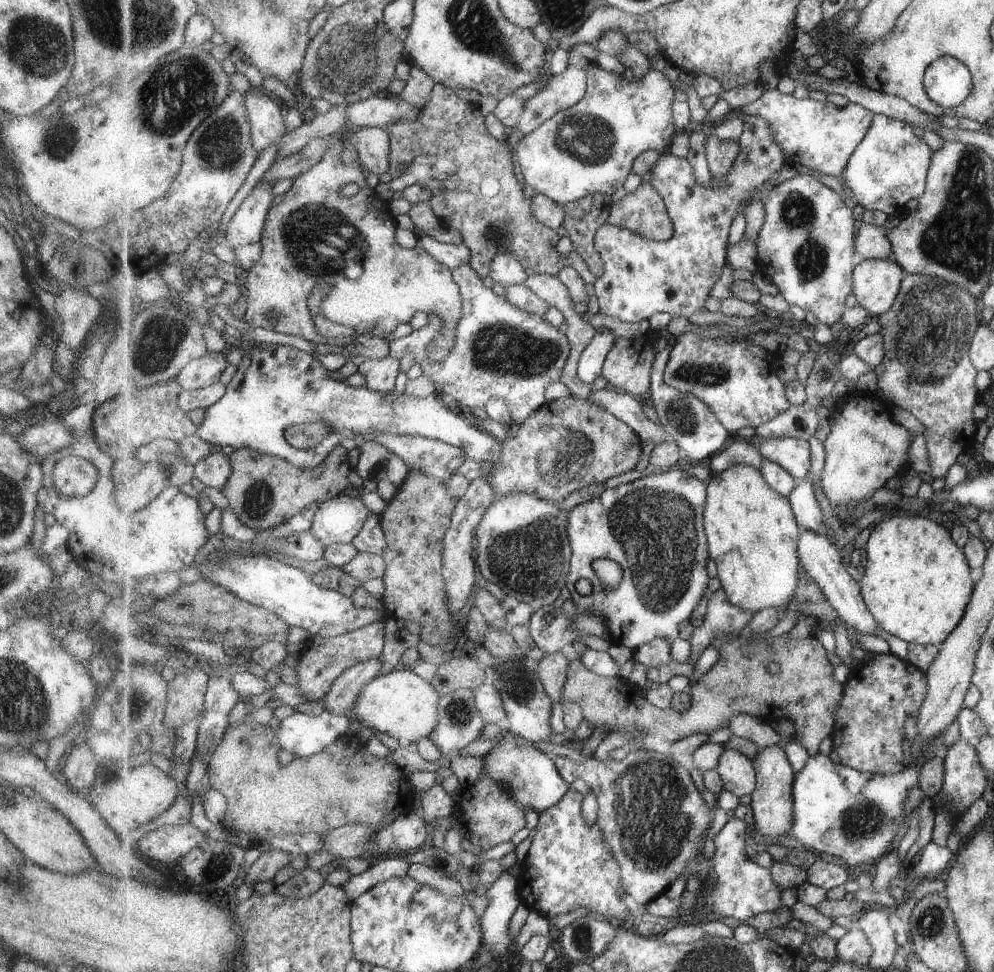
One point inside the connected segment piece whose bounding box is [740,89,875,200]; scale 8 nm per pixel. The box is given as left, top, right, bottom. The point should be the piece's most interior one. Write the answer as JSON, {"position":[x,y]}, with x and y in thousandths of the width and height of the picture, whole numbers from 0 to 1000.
{"position":[829,140]}

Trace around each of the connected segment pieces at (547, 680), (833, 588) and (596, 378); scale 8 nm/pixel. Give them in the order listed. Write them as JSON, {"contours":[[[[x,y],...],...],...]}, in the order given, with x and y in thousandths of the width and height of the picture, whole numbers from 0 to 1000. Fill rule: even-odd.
{"contours":[[[[565,670],[550,673],[541,683],[541,695],[549,712],[558,723],[565,722],[566,706],[570,702],[572,677]]],[[[810,545],[803,559],[803,570],[810,590],[826,605],[832,613],[834,620],[840,626],[845,636],[856,647],[862,648],[868,653],[876,653],[878,648],[884,646],[880,636],[873,630],[872,621],[867,613],[865,601],[856,595],[852,588],[852,577],[846,574],[846,567],[834,553]]],[[[603,337],[599,349],[589,358],[581,373],[581,389],[586,393],[597,396],[604,396],[608,393],[606,382],[612,365],[619,356],[623,347],[619,346],[611,337]]]]}

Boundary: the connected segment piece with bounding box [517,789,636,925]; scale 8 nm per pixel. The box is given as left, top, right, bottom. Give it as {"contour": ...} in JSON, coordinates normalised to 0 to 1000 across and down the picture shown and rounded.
{"contour":[[[573,812],[570,818],[555,831],[542,837],[541,848],[535,855],[536,863],[529,882],[524,887],[521,916],[523,926],[533,937],[539,937],[550,943],[570,940],[582,934],[589,934],[591,939],[609,944],[615,949],[636,952],[640,947],[636,944],[631,930],[627,928],[625,920],[630,918],[626,912],[626,895],[619,884],[614,869],[610,868],[606,853],[600,846],[593,850],[585,840],[587,819]]]}

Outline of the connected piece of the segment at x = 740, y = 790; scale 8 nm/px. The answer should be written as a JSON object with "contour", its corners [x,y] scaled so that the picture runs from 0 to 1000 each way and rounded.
{"contour":[[[729,771],[723,782],[721,795],[726,799],[728,811],[741,820],[760,814],[760,788],[758,781],[738,771]]]}

